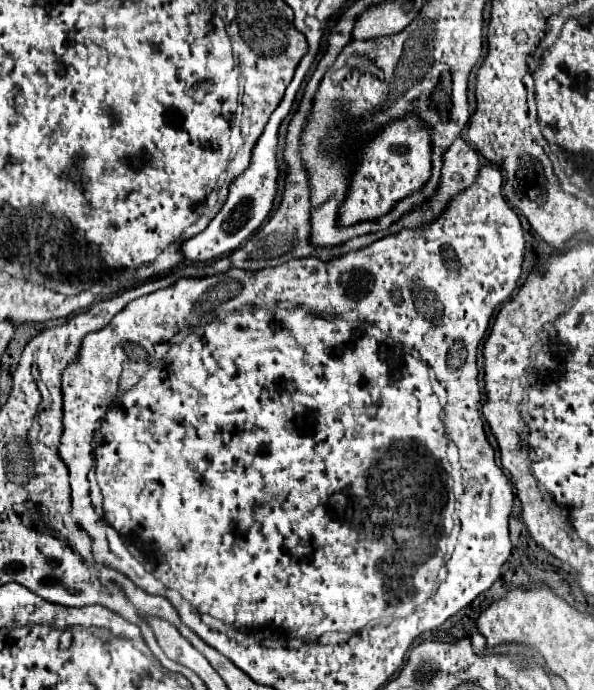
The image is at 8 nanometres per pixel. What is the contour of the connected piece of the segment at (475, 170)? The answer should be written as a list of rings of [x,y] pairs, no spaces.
[[[458,137],[458,141],[454,141],[454,145],[446,151],[444,157],[442,185],[436,197],[438,205],[434,207],[434,211],[442,209],[444,203],[450,203],[452,197],[474,185],[478,173],[480,173],[480,155],[464,139]]]

